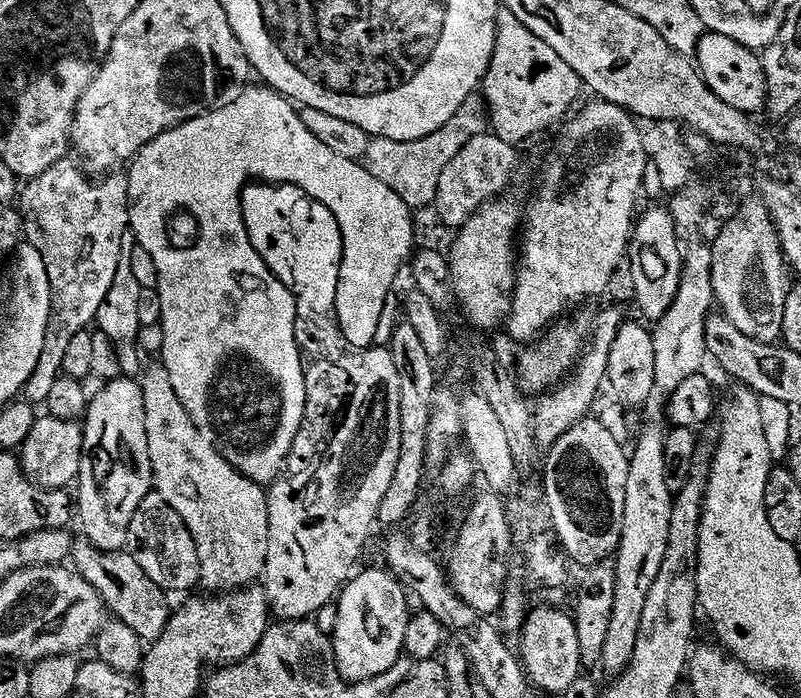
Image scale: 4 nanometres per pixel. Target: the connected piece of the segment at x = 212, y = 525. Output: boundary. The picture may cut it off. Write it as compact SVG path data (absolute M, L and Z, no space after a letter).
M144 366L138 375L146 406L146 434L150 442L150 462L155 491L159 492L174 510L186 522L198 550L198 562L202 566L199 587L208 594L235 592L255 585L263 577L268 561L268 535L270 518L268 517L268 494L261 485L246 478L220 451L201 434L190 414L182 406L174 386L170 382L170 370L163 366Z

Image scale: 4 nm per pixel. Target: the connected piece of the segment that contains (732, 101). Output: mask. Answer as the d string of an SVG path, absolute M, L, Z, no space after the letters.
M705 31L698 42L694 63L700 70L706 86L726 102L726 106L734 106L734 110L755 114L764 112L768 103L768 83L764 73L764 61L753 49L734 42L734 38L726 38L726 34Z

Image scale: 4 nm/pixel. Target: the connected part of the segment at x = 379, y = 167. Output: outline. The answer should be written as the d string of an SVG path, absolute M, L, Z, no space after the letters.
M473 94L466 98L464 105L454 114L454 118L450 118L450 122L446 122L446 126L434 130L434 134L426 138L418 138L414 142L373 139L368 145L366 167L368 171L383 174L385 177L400 176L400 181L395 181L394 187L398 198L402 198L402 202L406 202L409 208L419 210L427 204L429 207L436 203L442 170L450 166L458 150L462 150L462 146L466 146L470 138L485 135L489 128L488 105L484 103L483 95Z

